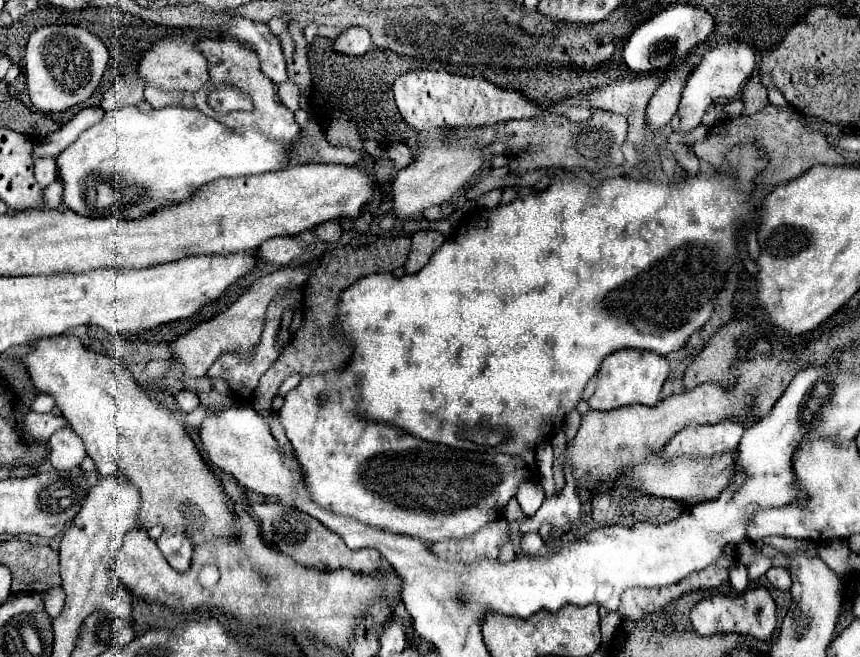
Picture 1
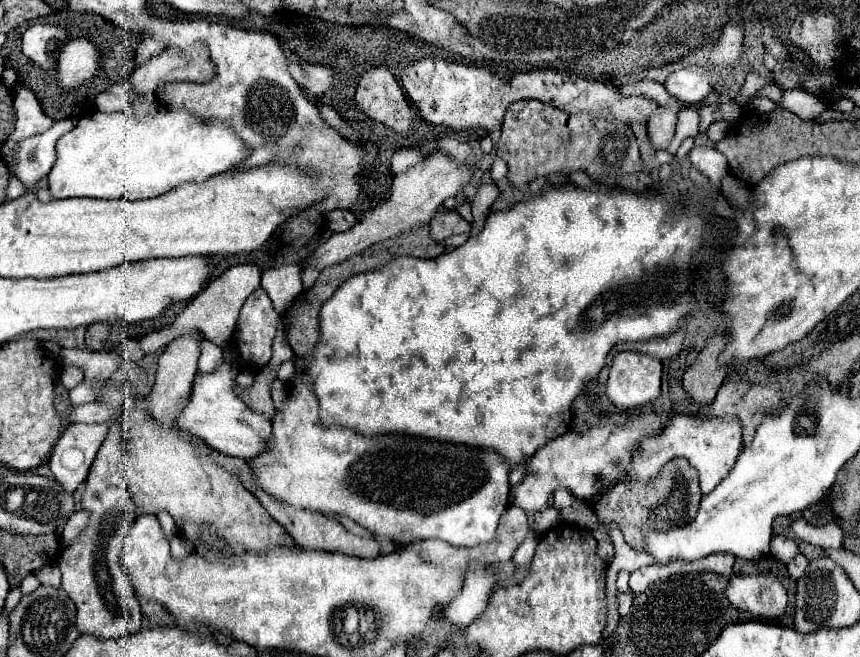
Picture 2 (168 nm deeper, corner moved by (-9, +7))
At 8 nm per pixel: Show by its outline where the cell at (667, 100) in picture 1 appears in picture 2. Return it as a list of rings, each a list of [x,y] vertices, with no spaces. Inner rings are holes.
[[[669,99],[669,103],[665,103],[659,113],[655,113],[649,121],[647,121],[647,137],[651,141],[651,147],[657,149],[667,149],[667,145],[671,143],[673,135],[675,135],[675,123],[677,123],[677,113],[679,113],[681,105],[679,101]]]

